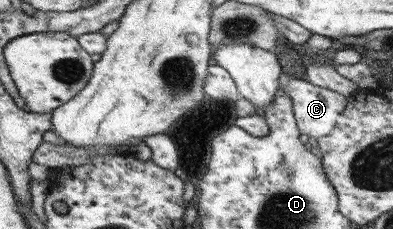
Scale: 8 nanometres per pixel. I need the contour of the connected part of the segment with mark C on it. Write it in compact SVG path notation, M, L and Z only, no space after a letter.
M284 78L281 89L293 102L293 113L296 114L300 133L314 138L316 142L321 137L337 133L337 117L341 117L347 104L345 96L313 85L304 78Z

